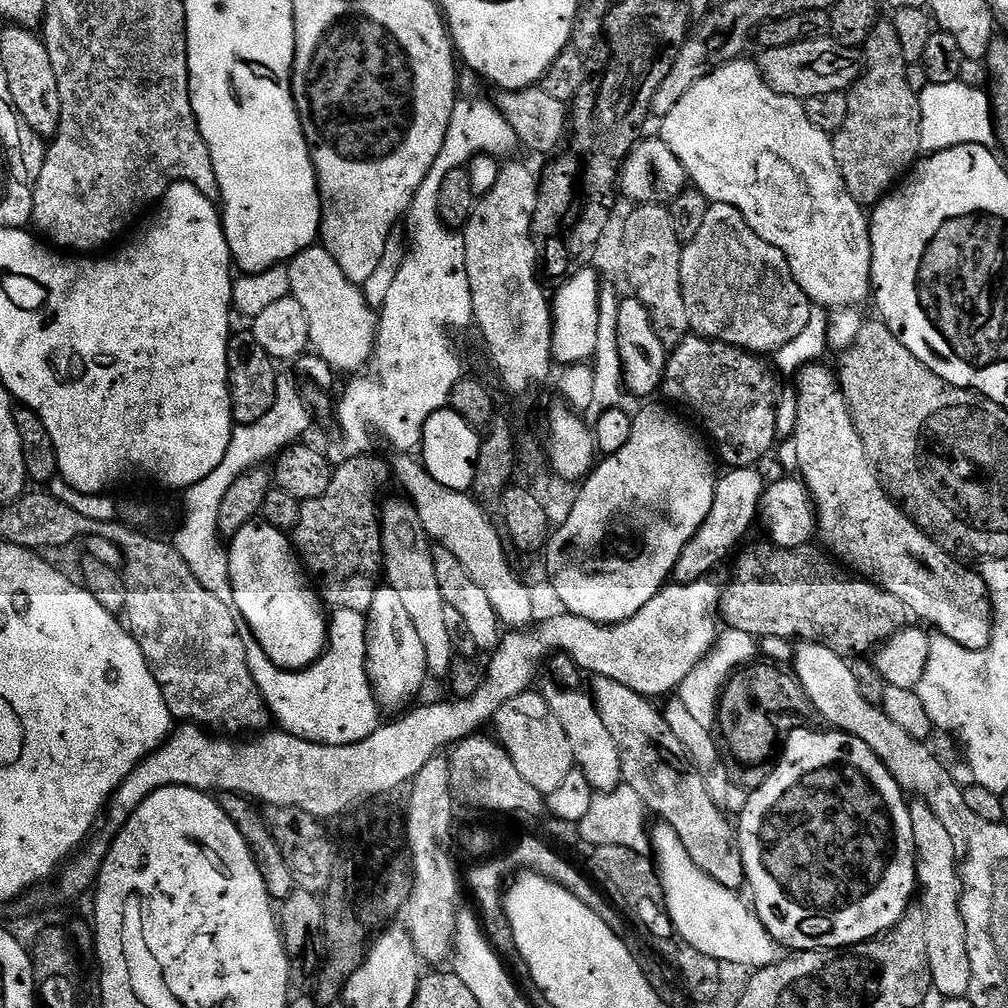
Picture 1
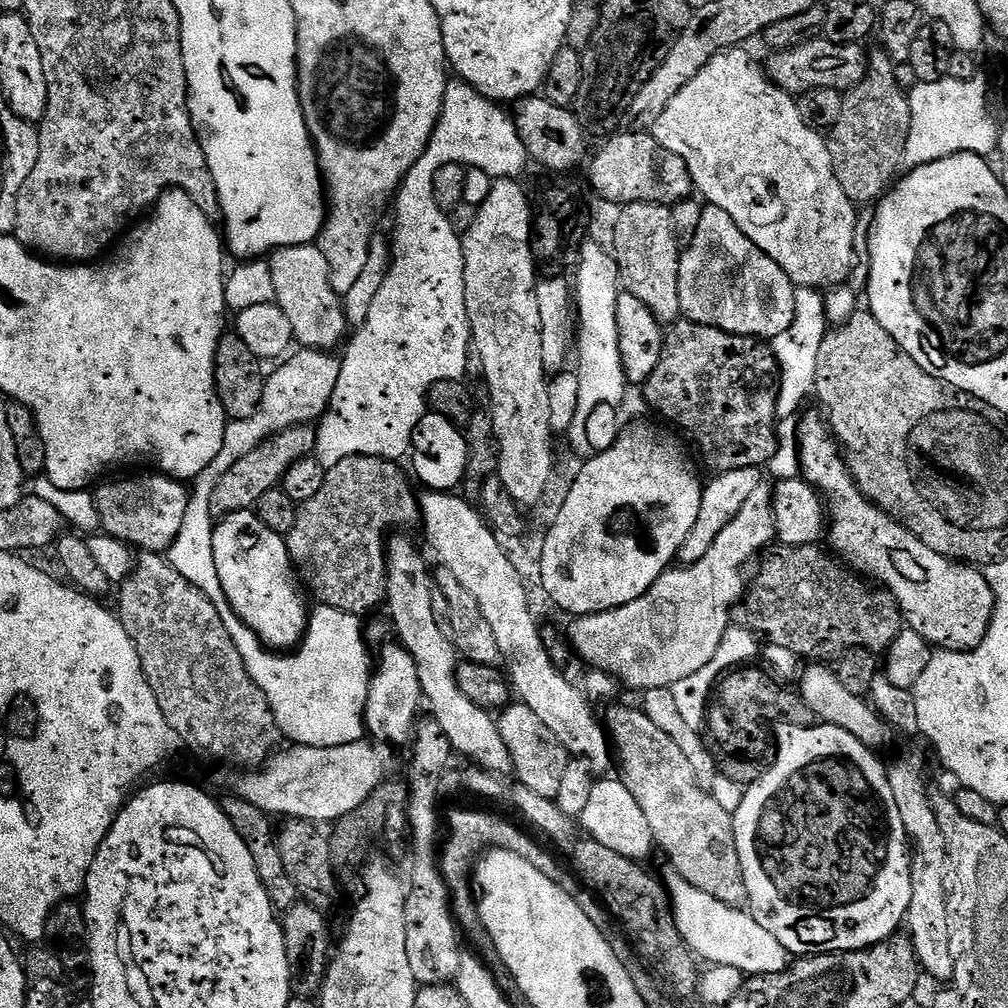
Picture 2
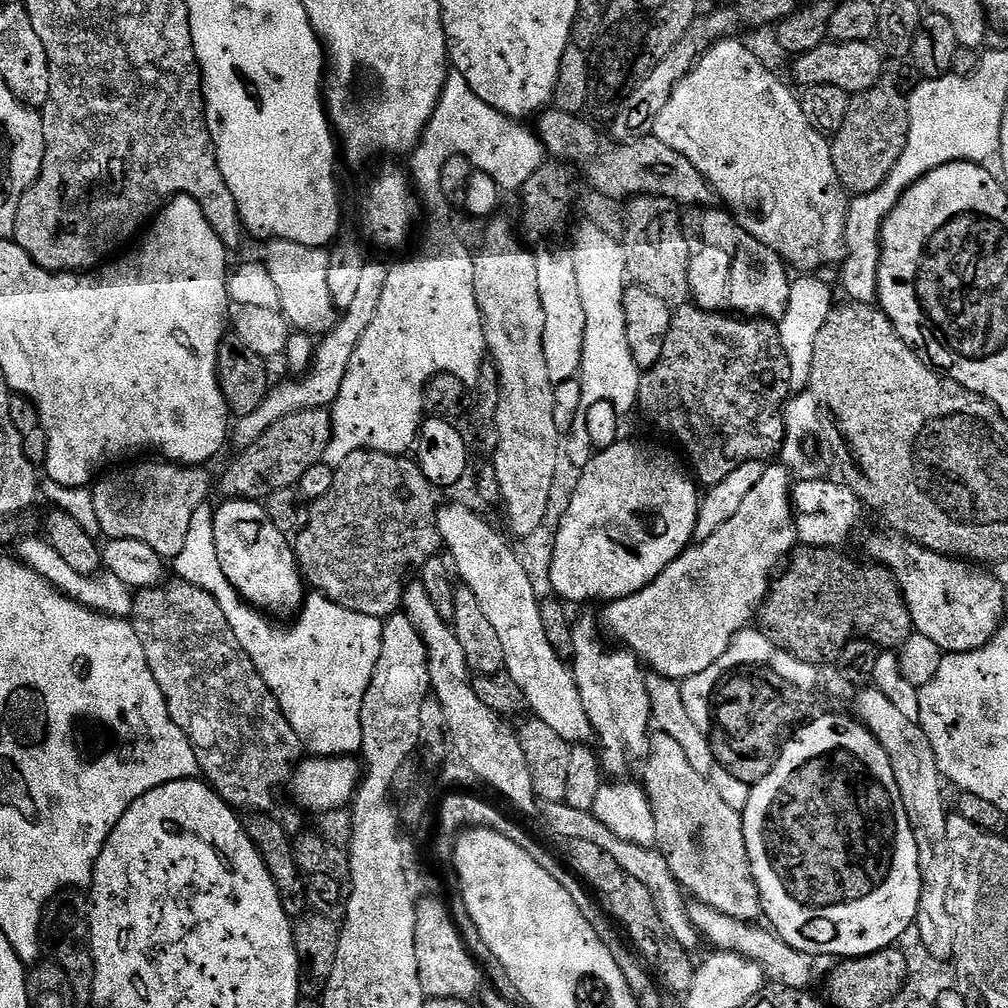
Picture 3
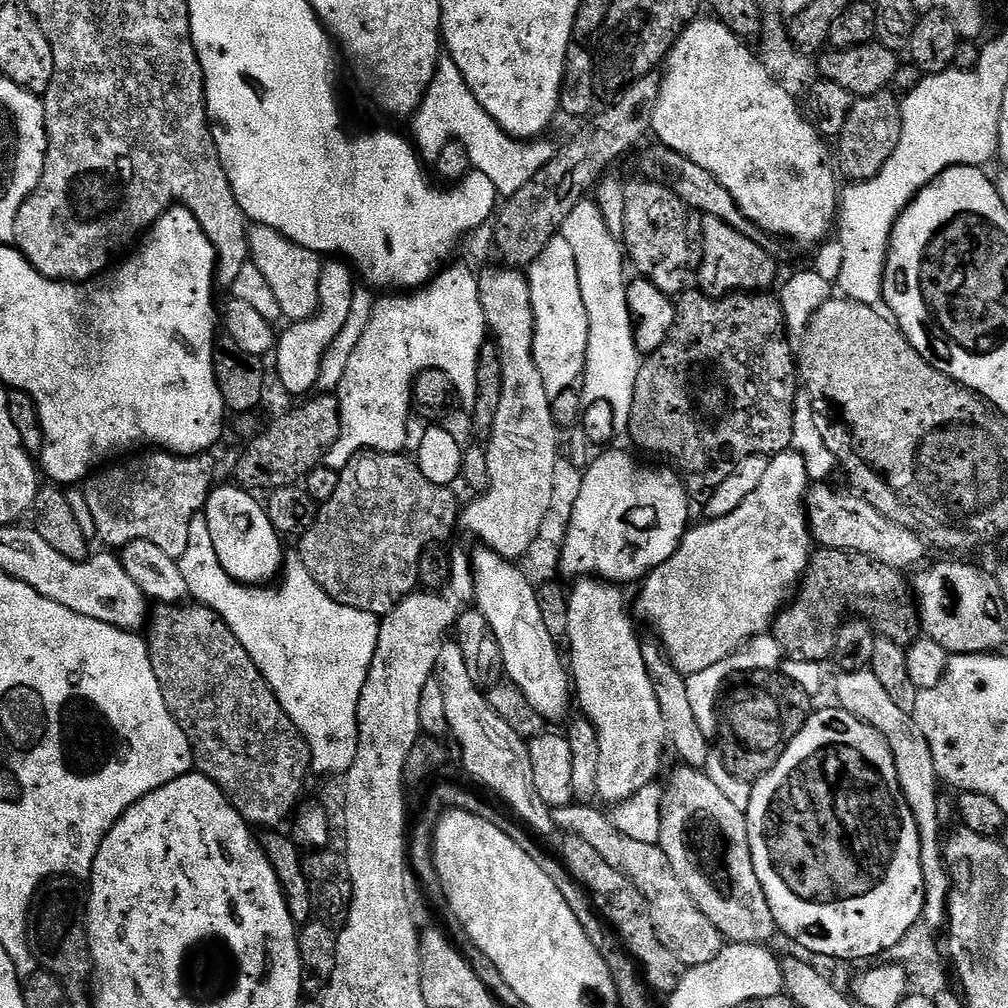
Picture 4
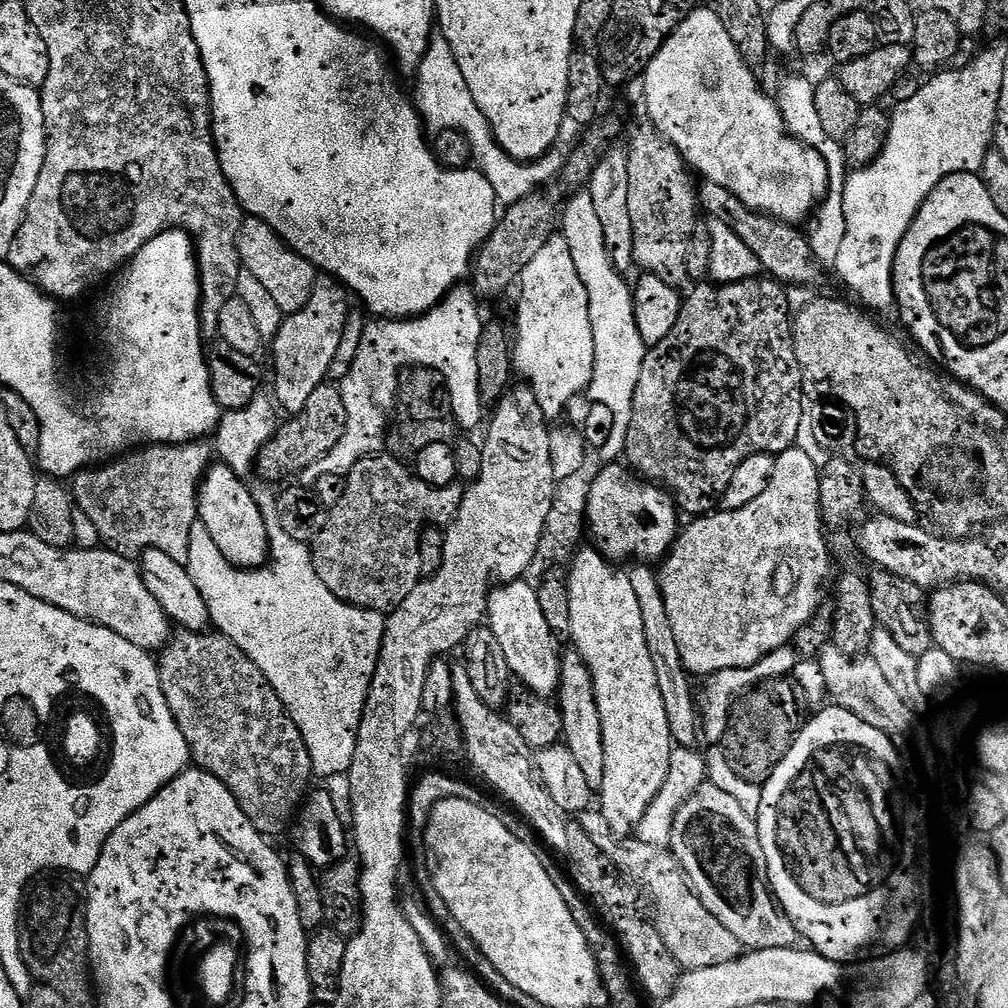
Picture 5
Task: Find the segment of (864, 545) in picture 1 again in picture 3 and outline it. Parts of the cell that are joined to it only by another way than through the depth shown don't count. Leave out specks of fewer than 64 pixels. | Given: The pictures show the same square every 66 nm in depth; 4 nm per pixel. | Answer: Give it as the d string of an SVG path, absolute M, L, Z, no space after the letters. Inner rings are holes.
M887 535L876 536L869 542L869 557L883 564L898 582L912 615L913 629L930 638L945 654L973 652L990 643L1006 620L1006 593L995 575L975 563L932 552L906 536Z

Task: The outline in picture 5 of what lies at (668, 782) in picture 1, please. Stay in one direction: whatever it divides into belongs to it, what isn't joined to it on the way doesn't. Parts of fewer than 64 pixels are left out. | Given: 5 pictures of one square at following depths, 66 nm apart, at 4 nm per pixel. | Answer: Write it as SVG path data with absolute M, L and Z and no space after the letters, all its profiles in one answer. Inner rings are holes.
M705 782L677 809L668 843L702 906L738 938L741 946L748 950L770 950L790 948L797 943L795 926L780 911L758 867L756 822L747 807Z

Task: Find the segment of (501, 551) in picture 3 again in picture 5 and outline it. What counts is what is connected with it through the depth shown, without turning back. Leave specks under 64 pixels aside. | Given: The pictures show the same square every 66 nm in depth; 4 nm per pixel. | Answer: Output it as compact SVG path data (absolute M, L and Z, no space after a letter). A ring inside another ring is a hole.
M523 579L493 587L488 594L486 624L491 628L494 638L498 638L498 646L509 673L515 679L517 676L520 679L517 681L537 696L551 697L559 687L560 671L554 656L552 660L554 633L550 626L546 626L546 618L542 618L542 606L538 606L536 588Z

